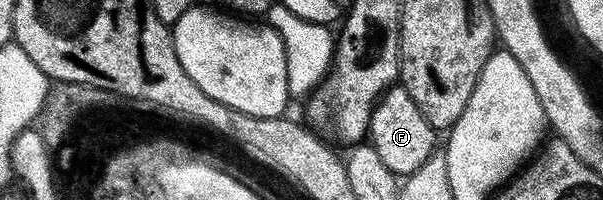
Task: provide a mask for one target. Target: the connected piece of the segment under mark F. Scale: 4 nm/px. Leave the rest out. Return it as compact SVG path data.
M403 86L389 87L378 97L370 116L367 140L379 153L379 158L383 158L387 170L394 172L397 177L410 176L419 170L419 166L423 166L423 162L427 162L438 147L437 136L427 118L423 118L419 106L415 106L415 98L411 98Z

